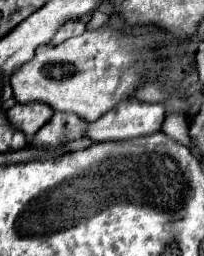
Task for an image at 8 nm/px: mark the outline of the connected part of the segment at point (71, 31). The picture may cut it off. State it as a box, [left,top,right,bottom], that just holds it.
[49,21,85,45]

